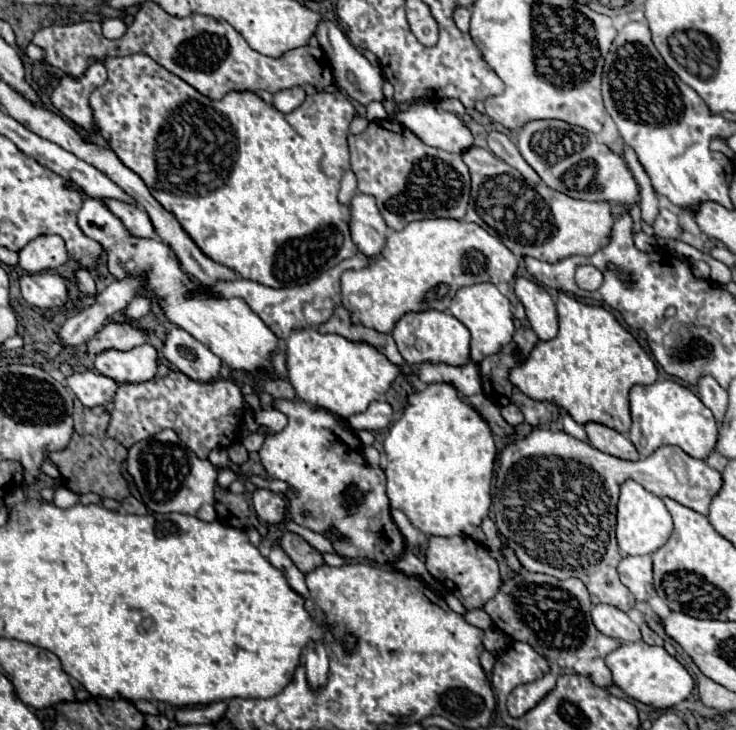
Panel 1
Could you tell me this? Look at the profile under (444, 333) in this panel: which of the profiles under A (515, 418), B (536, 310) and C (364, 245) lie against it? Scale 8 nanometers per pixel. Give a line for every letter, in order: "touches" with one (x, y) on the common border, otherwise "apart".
A: apart
B: apart
C: apart

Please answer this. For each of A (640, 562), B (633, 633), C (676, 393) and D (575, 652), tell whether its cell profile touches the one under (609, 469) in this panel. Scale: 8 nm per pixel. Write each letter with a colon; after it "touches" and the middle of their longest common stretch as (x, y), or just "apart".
A: touches (623, 583)
B: touches (613, 606)
C: touches (679, 448)
D: touches (563, 579)

